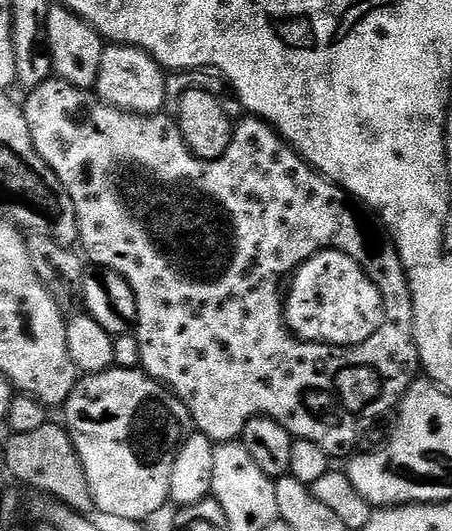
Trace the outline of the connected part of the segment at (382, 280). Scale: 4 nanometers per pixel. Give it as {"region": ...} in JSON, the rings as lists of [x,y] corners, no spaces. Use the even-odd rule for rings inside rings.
{"region":[[[51,77],[46,83],[32,88],[26,95],[29,96],[23,99],[23,110],[27,129],[31,133],[31,141],[39,153],[39,157],[43,157],[43,161],[52,169],[55,177],[59,177],[63,189],[67,189],[67,193],[75,205],[80,250],[87,256],[90,264],[115,269],[115,273],[119,273],[125,278],[127,285],[131,285],[131,289],[135,293],[135,305],[137,306],[135,334],[139,341],[140,370],[155,381],[165,384],[173,394],[179,397],[179,401],[183,401],[183,405],[189,411],[192,426],[200,434],[208,437],[214,445],[231,443],[240,440],[247,421],[260,415],[266,415],[279,421],[279,425],[286,427],[293,434],[294,439],[311,441],[322,447],[330,457],[337,457],[344,451],[352,452],[354,450],[352,447],[353,442],[357,439],[356,431],[364,432],[366,430],[364,427],[372,419],[387,414],[389,410],[392,412],[400,404],[401,398],[409,392],[409,386],[418,378],[422,366],[419,345],[415,341],[413,298],[409,288],[409,278],[397,252],[397,247],[384,223],[364,203],[354,202],[350,196],[346,195],[342,187],[330,183],[325,176],[320,175],[270,123],[264,123],[261,119],[252,117],[242,118],[232,128],[230,145],[226,152],[217,160],[201,160],[193,155],[184,143],[180,129],[177,127],[176,118],[169,116],[168,119],[168,114],[136,115],[130,111],[121,111],[117,107],[109,106],[108,103],[100,102],[92,90],[72,87],[67,81],[56,77]],[[327,249],[341,250],[353,258],[378,287],[385,302],[385,319],[379,325],[379,329],[372,333],[367,341],[355,344],[354,347],[310,343],[297,338],[285,322],[285,304],[281,282],[285,283],[287,277],[292,276],[295,270],[317,251]],[[360,399],[365,399],[362,407]],[[324,415],[326,421],[330,423],[330,427],[321,423]]]}

